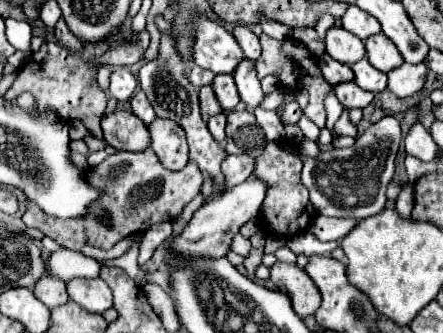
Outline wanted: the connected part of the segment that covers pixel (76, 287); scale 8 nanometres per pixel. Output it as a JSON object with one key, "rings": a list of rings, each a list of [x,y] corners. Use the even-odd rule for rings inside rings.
{"rings":[[[73,278],[73,282],[67,282],[67,294],[87,312],[101,314],[113,306],[111,290],[101,278]]]}

